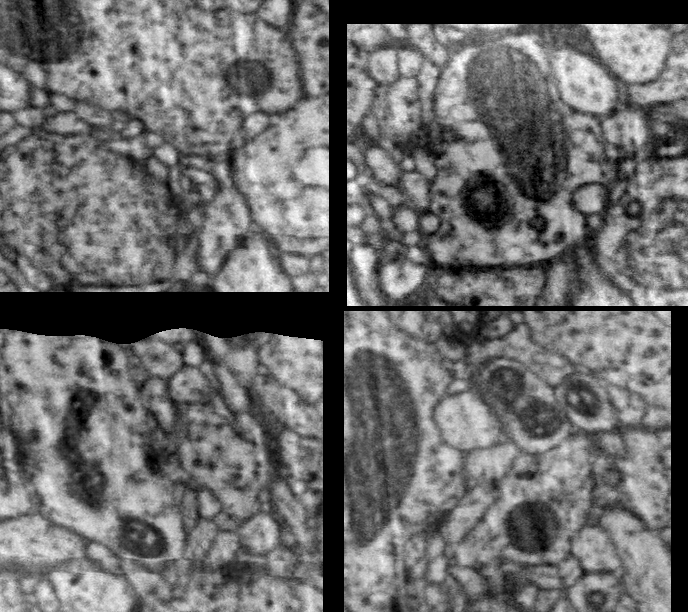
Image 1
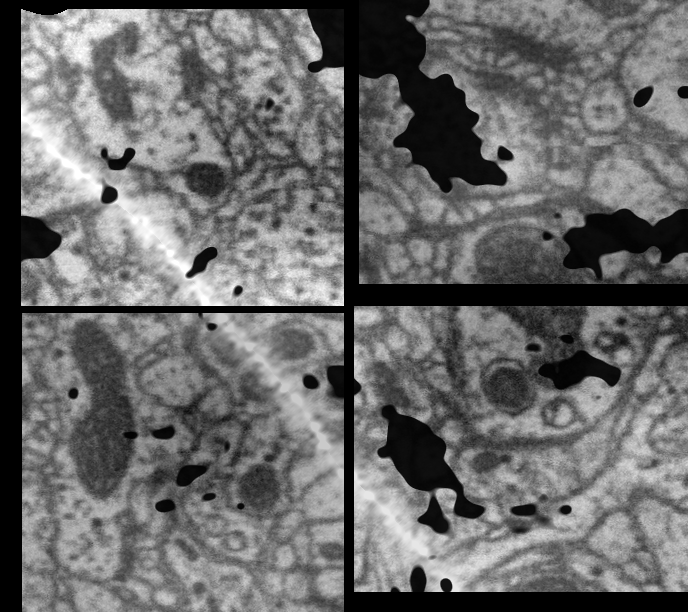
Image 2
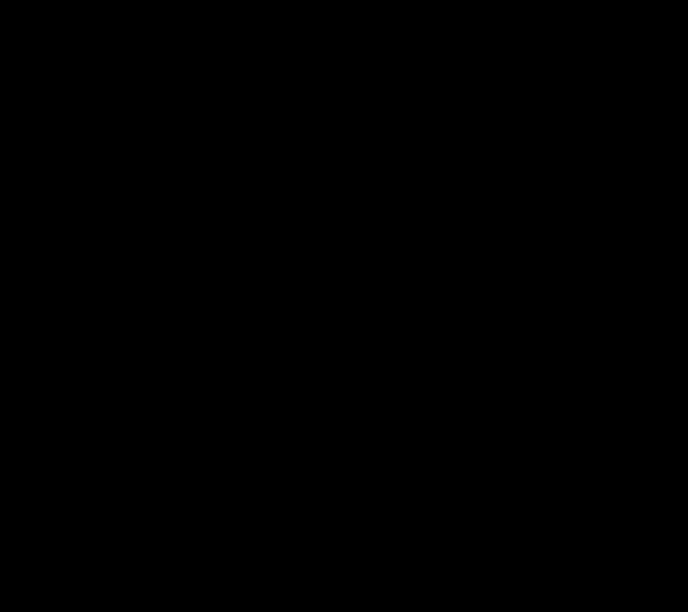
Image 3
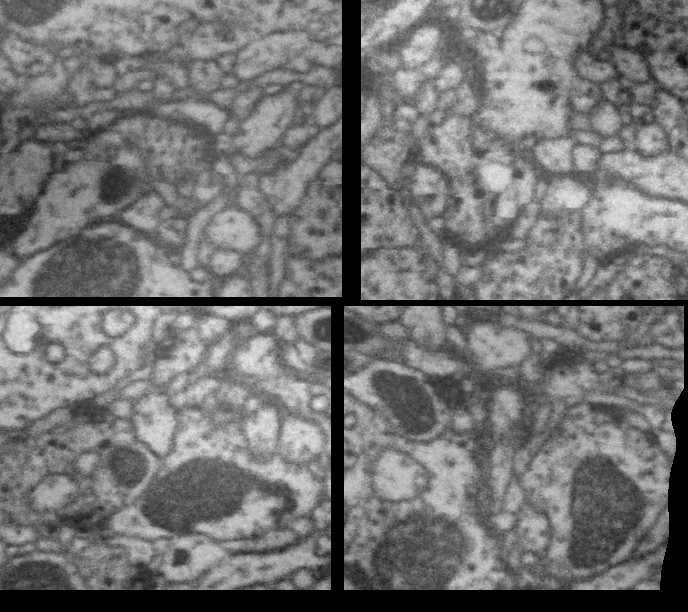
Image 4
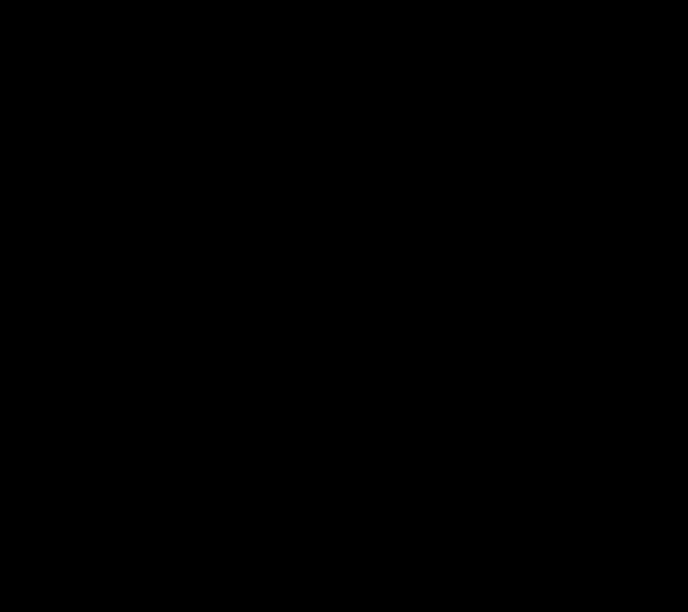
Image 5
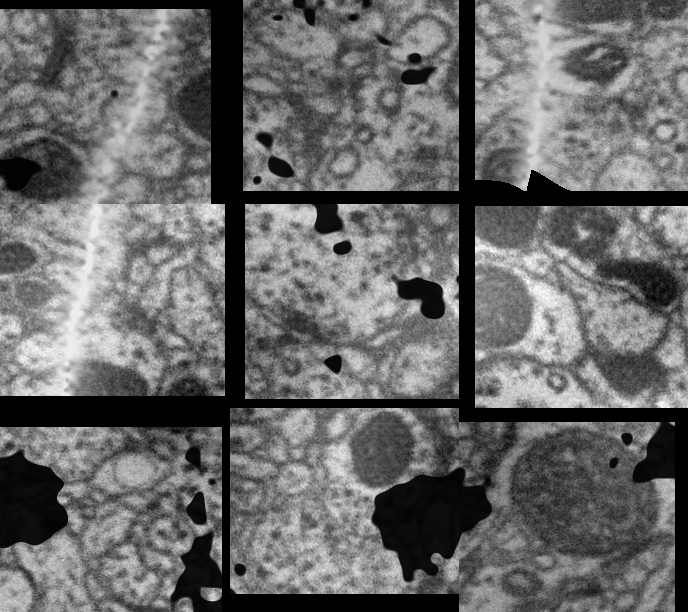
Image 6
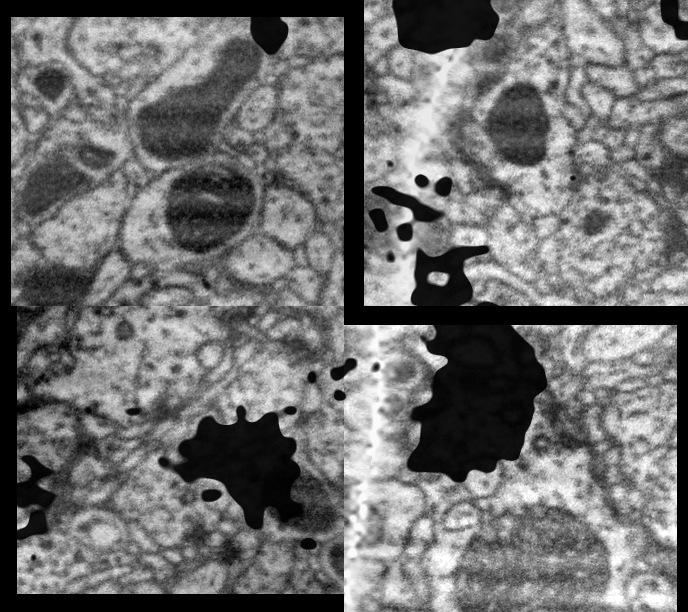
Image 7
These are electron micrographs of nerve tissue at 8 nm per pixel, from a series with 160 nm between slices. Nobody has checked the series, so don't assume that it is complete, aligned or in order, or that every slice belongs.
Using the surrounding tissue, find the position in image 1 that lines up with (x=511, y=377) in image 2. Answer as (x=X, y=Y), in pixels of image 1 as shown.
(x=488, y=187)

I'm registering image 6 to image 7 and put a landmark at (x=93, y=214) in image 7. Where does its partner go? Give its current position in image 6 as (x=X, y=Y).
(x=600, y=301)

